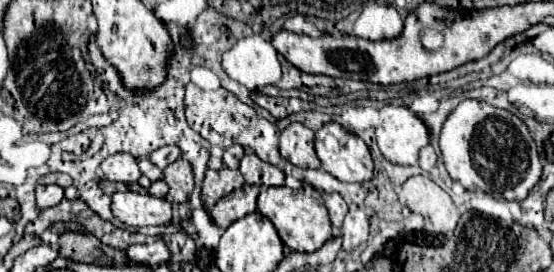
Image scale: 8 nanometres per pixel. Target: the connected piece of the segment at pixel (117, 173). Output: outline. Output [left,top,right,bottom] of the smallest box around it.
[101,152,141,184]

